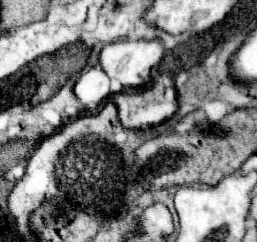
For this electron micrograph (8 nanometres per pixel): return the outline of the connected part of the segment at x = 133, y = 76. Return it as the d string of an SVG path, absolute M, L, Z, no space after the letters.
M157 37L139 41L117 41L103 47L99 63L92 70L103 70L109 75L108 78L111 77L110 91L115 94L124 88L143 86L151 69L159 65L163 55L165 47Z

